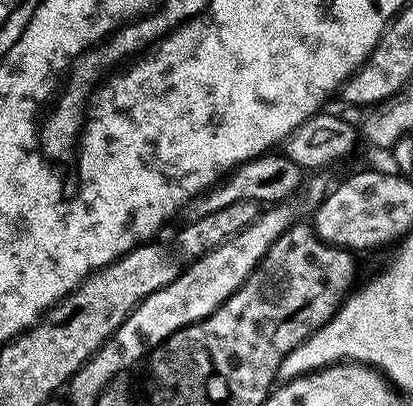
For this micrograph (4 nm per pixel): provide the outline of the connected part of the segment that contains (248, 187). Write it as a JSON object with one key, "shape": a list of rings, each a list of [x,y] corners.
{"shape":[[[266,154],[256,156],[234,168],[228,176],[207,189],[201,196],[196,196],[183,209],[186,221],[198,220],[207,214],[215,214],[215,210],[223,210],[223,206],[232,206],[235,202],[257,201],[261,206],[280,204],[282,200],[296,197],[303,188],[303,170],[291,162],[284,154]]]}

